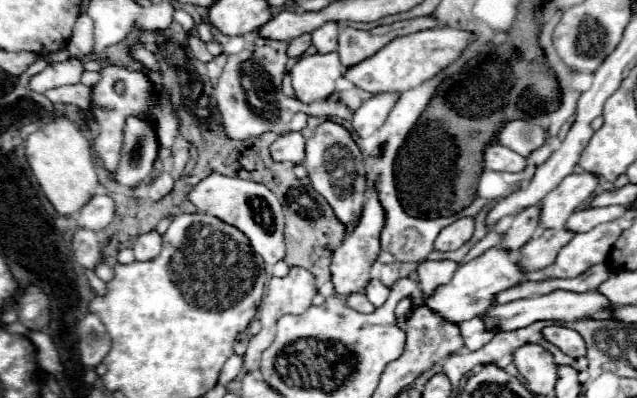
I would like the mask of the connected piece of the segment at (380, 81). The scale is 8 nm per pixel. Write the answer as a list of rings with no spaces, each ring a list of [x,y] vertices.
[[[431,28],[431,30],[421,30],[409,36],[399,36],[391,40],[387,46],[383,46],[381,50],[377,50],[377,54],[365,58],[365,62],[359,62],[357,66],[349,66],[345,70],[345,76],[357,88],[363,88],[373,94],[403,92],[429,80],[439,70],[443,70],[447,64],[451,64],[455,58],[459,58],[463,48],[471,40],[473,40],[473,34],[453,30],[453,28]]]

